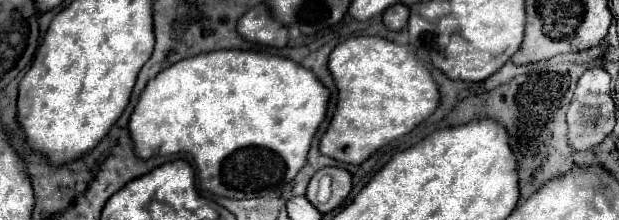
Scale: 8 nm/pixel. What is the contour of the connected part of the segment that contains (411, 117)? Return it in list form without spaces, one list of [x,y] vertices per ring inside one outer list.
[[[353,37],[331,51],[327,67],[339,93],[333,119],[319,139],[319,151],[335,161],[363,163],[383,145],[411,133],[439,105],[429,69],[407,45],[395,45],[383,37]]]

